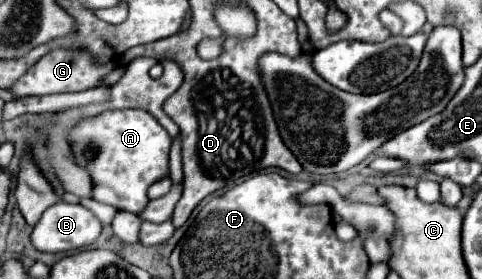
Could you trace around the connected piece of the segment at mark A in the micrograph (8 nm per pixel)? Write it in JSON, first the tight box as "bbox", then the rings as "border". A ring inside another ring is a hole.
{"bbox":[69,111,171,215],"border":[[[105,111],[97,117],[83,119],[71,131],[69,139],[77,163],[91,171],[93,199],[115,209],[131,211],[137,215],[143,213],[145,205],[149,203],[149,185],[169,175],[171,137],[147,111]]]}

